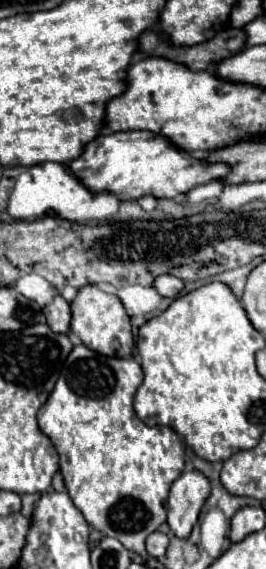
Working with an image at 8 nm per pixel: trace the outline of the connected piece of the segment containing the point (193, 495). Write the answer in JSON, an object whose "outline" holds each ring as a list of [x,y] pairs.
{"outline":[[[197,470],[183,472],[173,482],[167,500],[167,524],[177,538],[187,538],[191,534],[209,490],[207,478]]]}

